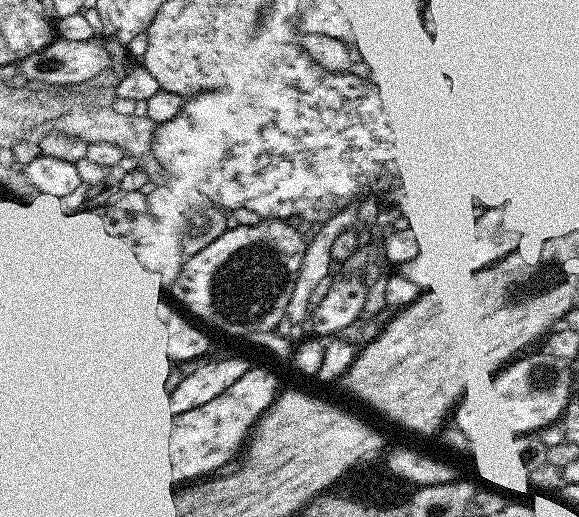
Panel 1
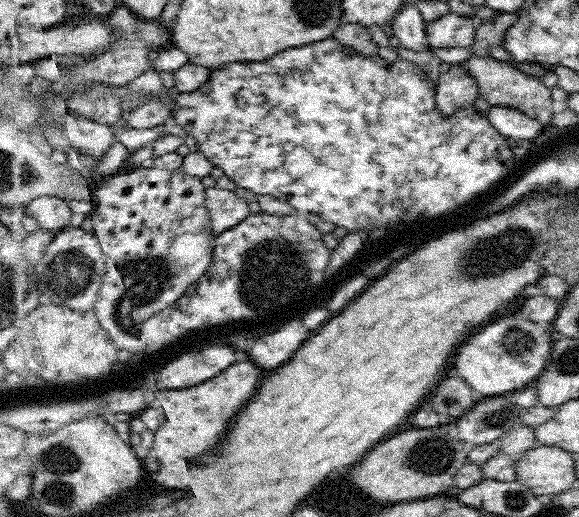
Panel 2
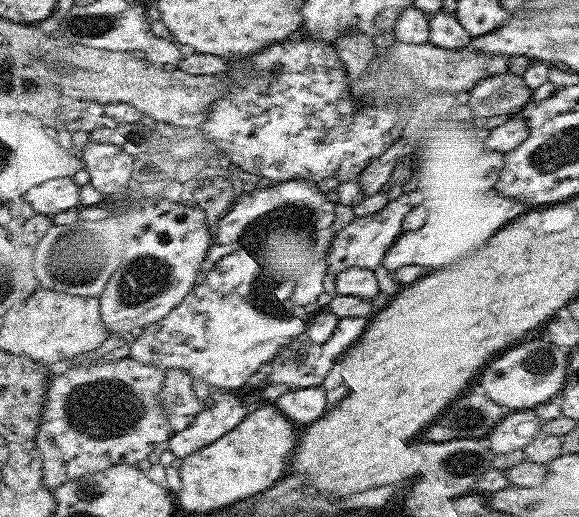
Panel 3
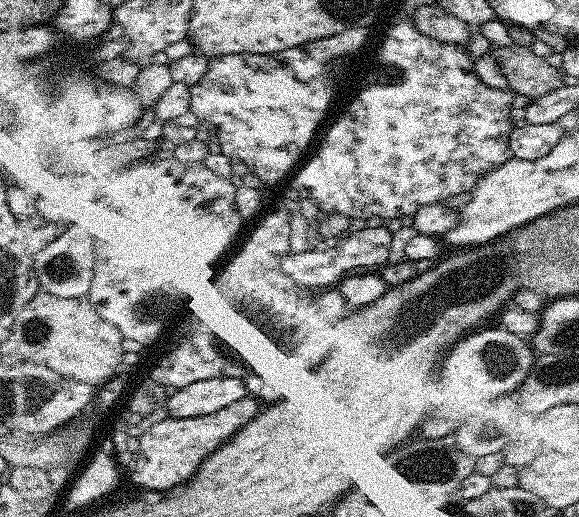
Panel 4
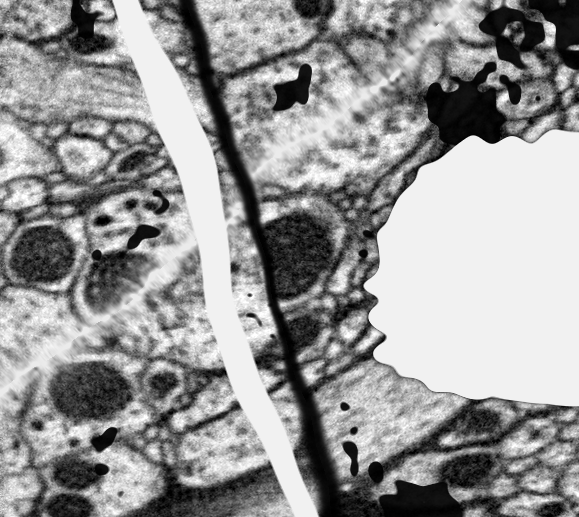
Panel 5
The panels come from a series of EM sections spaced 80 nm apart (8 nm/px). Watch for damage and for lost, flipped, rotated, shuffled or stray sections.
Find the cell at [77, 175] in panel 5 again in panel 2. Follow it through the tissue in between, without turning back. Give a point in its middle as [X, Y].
[76, 130]

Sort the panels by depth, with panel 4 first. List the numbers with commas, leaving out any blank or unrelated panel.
4, 2, 1, 5, 3

